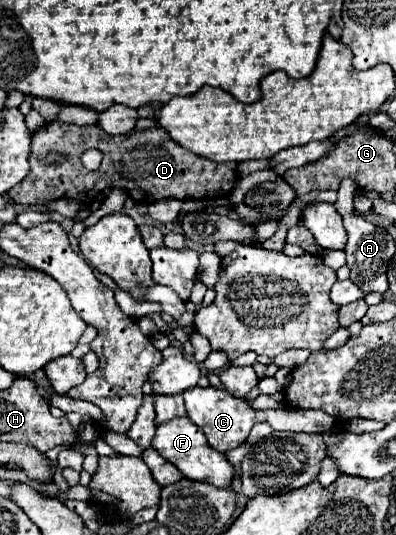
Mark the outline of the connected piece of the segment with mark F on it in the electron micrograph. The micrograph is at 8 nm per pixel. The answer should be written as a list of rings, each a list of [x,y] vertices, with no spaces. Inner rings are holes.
[[[187,416],[171,418],[171,422],[159,424],[157,432],[155,432],[155,438],[153,438],[153,448],[163,458],[167,458],[171,464],[175,464],[185,474],[185,478],[207,482],[207,484],[213,484],[213,486],[219,486],[219,488],[229,486],[231,480],[233,480],[235,468],[227,462],[227,458],[221,452],[213,450],[207,444],[203,430],[199,426],[195,426]]]

